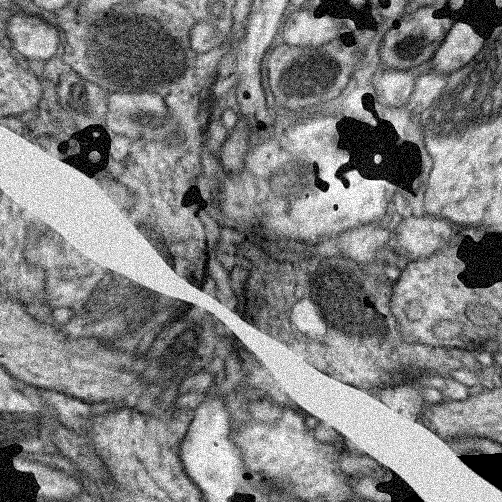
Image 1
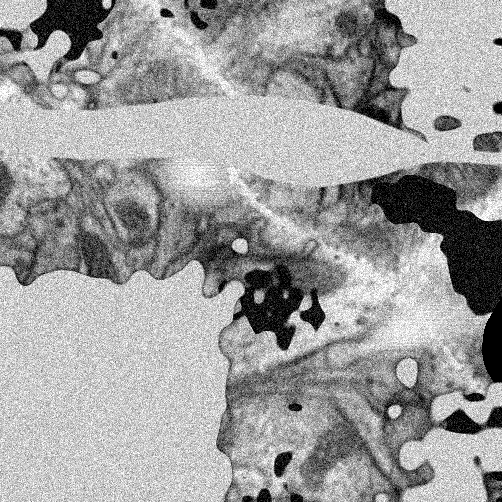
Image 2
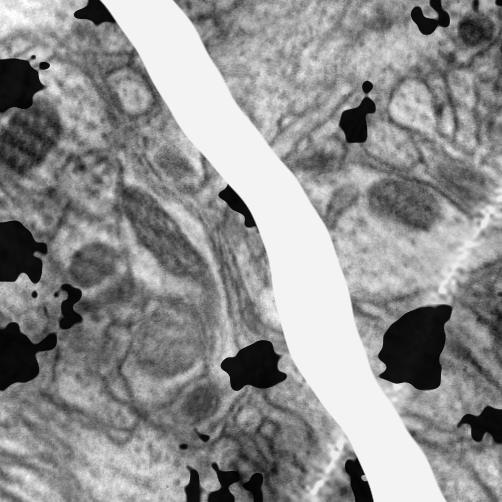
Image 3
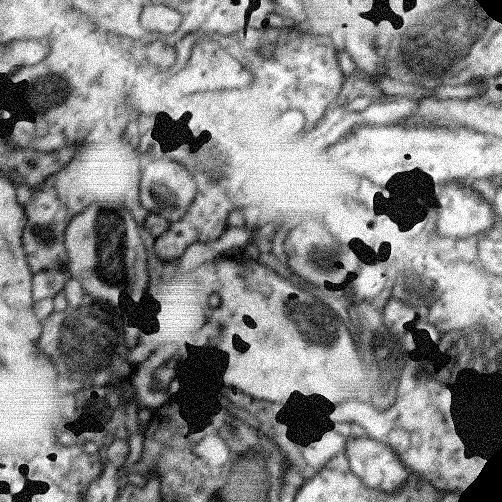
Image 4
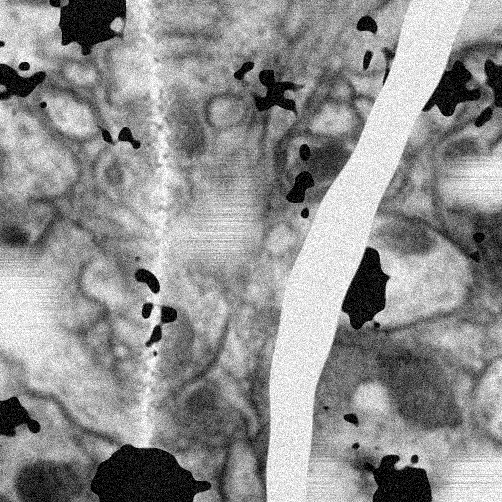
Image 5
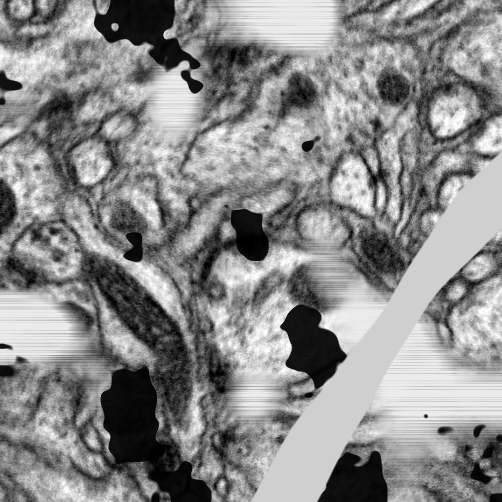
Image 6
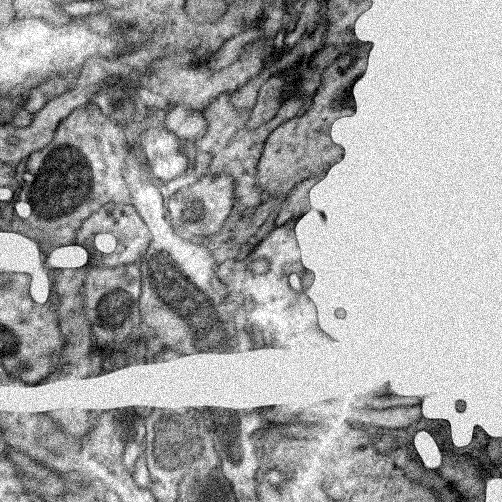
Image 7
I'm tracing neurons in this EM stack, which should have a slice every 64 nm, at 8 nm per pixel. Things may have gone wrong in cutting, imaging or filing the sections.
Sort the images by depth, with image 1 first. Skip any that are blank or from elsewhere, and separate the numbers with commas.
1, 5, 4, 2, 3, 6, 7

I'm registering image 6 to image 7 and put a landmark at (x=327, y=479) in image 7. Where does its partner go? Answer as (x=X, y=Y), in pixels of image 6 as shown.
(x=251, y=471)

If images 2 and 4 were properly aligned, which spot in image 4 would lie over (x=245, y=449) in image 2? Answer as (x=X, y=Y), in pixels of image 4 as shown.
(x=168, y=436)

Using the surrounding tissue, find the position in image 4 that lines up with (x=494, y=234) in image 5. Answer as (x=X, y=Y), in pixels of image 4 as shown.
(x=398, y=369)

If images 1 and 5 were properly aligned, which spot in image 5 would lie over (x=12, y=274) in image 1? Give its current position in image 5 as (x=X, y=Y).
(x=68, y=303)

